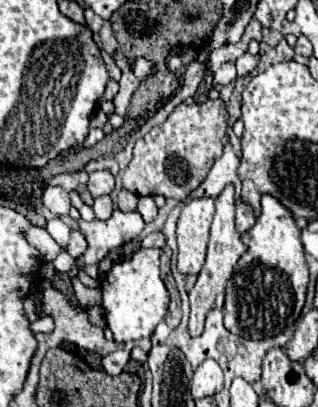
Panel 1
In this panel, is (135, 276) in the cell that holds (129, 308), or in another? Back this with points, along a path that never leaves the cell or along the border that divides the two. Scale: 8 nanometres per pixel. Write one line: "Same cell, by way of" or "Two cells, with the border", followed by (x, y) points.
Same cell, by way of (131, 292)

